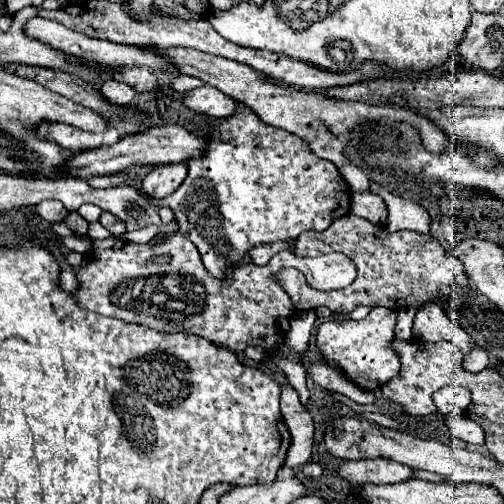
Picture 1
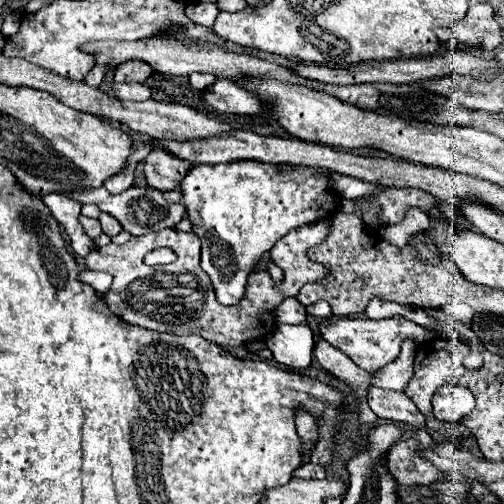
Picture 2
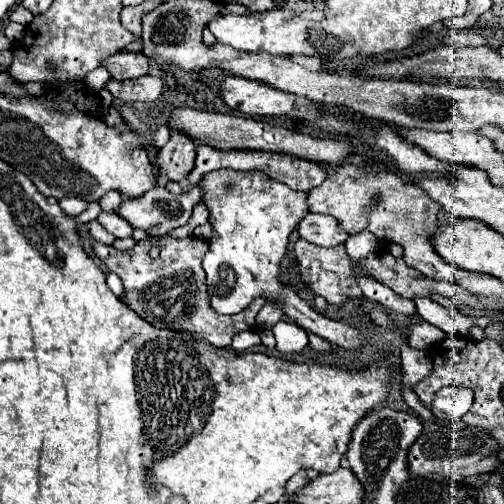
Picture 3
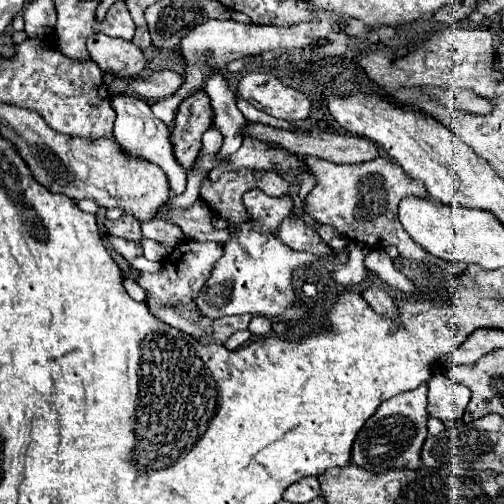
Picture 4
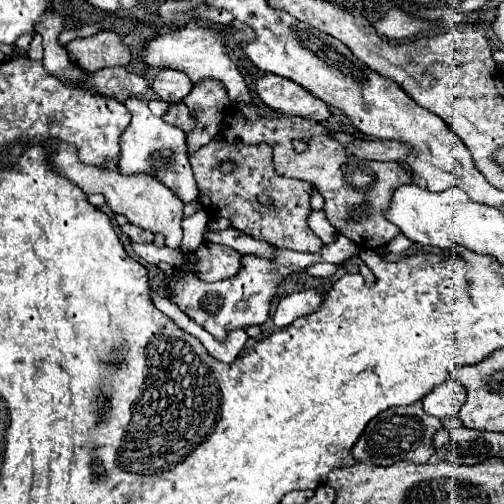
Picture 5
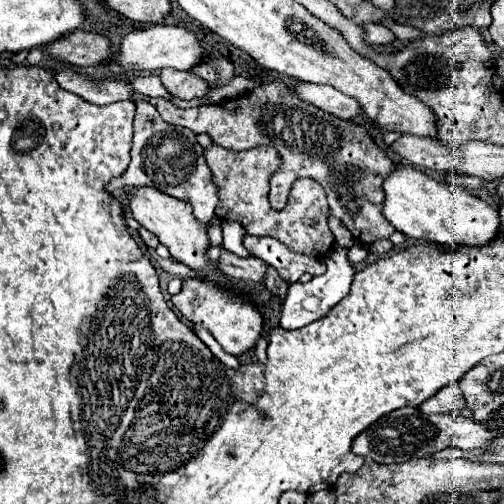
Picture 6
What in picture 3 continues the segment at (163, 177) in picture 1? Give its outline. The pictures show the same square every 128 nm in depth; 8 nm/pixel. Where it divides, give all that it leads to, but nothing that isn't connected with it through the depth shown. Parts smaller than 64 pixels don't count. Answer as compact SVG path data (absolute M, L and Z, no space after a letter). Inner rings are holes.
M172 132L168 144L158 152L156 158L158 174L166 176L170 182L184 180L194 168L194 148L196 146L192 144L192 140L188 140L188 136L176 136L176 132Z

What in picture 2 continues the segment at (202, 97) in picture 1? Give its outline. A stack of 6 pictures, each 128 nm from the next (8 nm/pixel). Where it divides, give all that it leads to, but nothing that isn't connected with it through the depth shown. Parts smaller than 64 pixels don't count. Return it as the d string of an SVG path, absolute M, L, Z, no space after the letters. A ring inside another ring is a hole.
M216 80L204 90L204 100L208 106L212 106L216 112L222 114L258 114L264 110L264 102L260 102L256 96L252 96L248 90L236 86L232 80Z

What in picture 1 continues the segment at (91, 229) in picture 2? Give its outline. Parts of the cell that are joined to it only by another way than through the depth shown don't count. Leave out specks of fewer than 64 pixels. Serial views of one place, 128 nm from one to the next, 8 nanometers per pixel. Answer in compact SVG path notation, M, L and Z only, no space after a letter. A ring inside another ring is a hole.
M74 212L74 214L68 214L66 216L66 226L70 228L70 230L74 230L74 232L78 232L78 234L82 234L82 236L86 236L86 232L88 232L88 222L78 214L78 212Z

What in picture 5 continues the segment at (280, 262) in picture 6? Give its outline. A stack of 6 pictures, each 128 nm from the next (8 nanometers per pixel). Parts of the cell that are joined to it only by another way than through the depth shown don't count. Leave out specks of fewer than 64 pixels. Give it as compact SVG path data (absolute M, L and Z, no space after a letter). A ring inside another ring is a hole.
M206 228L204 230L204 242L224 244L224 246L230 246L232 250L236 250L240 254L258 254L262 258L272 258L272 252L274 252L272 244L266 244L262 240L254 240L236 228L226 228L226 230ZM316 264L312 268L306 268L306 272L312 274L312 276L318 276L318 278L328 278L328 276L334 276L336 266L332 266L332 264Z

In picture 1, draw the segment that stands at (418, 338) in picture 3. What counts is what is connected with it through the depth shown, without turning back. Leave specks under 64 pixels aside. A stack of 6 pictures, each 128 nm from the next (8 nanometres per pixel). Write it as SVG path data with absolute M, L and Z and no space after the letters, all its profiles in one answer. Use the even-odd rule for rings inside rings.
M372 308L364 320L332 320L322 323L317 330L316 348L324 360L334 362L348 380L362 390L378 390L386 382L398 376L400 360L390 350L390 340L394 338L396 310Z

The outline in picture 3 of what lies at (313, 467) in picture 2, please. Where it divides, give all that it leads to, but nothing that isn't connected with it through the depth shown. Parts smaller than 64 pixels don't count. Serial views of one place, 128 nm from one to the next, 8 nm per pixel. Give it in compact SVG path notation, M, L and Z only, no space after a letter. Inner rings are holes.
M300 470L296 476L292 476L292 480L288 480L288 486L286 486L286 494L292 496L294 492L298 492L304 484L308 484L308 480L316 478L318 472L316 470Z

